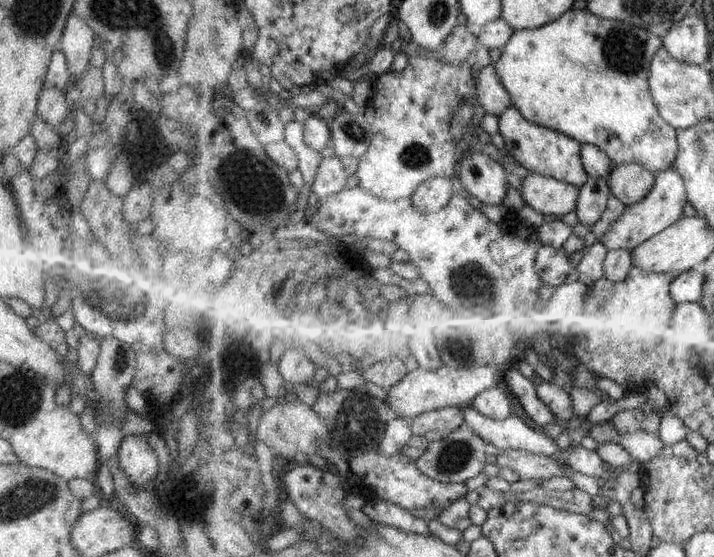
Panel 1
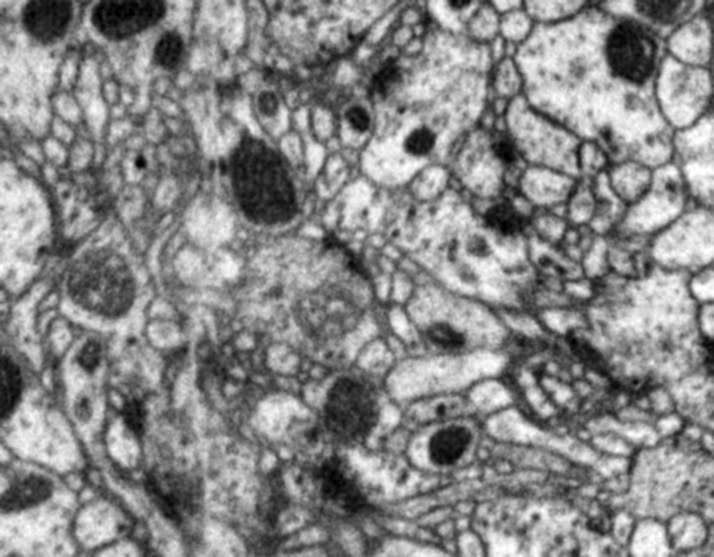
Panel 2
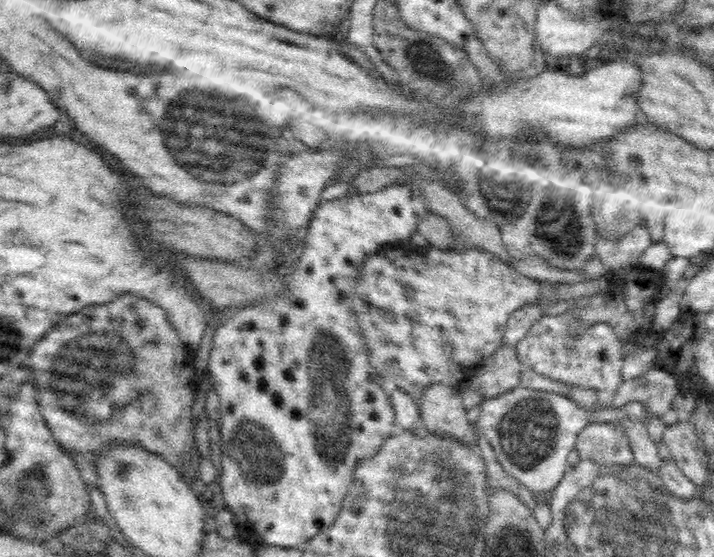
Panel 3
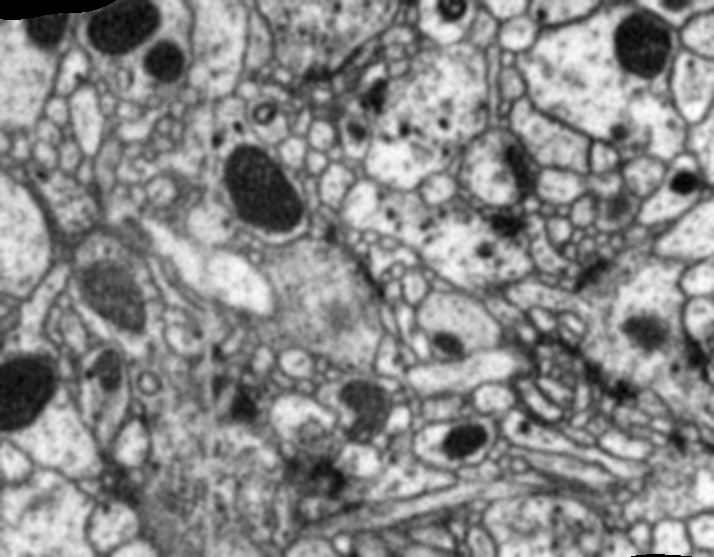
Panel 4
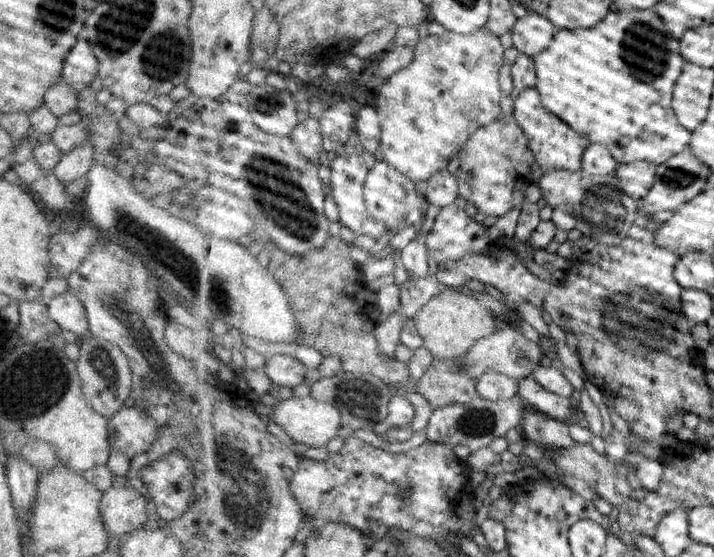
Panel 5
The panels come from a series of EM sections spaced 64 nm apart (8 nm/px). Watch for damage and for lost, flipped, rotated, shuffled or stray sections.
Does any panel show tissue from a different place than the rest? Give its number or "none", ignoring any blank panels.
3

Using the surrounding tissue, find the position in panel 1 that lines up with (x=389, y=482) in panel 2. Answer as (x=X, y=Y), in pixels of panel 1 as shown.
(x=402, y=486)

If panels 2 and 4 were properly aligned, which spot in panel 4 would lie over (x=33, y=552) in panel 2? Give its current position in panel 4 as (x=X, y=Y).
(x=41, y=556)

